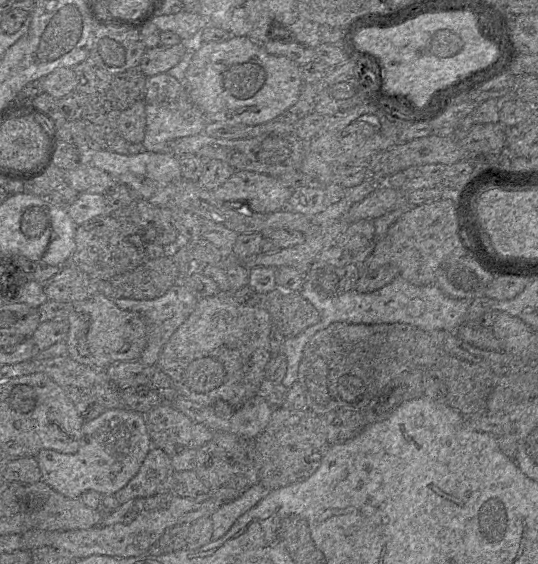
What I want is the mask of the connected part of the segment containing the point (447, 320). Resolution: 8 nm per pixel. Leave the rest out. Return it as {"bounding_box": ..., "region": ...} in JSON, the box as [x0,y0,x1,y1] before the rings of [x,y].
{"bounding_box":[282,276,473,388],"region":[[[398,276],[389,284],[373,292],[349,291],[339,296],[323,297],[303,284],[300,295],[311,303],[320,314],[317,324],[308,327],[295,337],[286,338],[282,354],[287,359],[287,372],[282,385],[290,388],[298,380],[298,368],[303,350],[309,340],[320,330],[335,322],[347,324],[384,324],[402,323],[415,326],[425,332],[445,330],[455,332],[467,320],[468,309],[473,299],[456,299],[446,295],[436,284],[417,286]]]}

